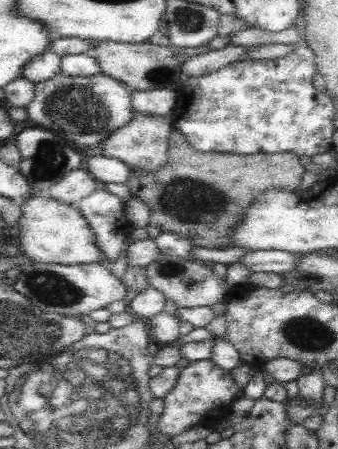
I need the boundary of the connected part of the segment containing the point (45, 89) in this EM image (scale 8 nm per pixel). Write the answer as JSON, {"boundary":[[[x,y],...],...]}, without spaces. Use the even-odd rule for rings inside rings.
{"boundary":[[[59,72],[45,81],[34,83],[34,96],[24,109],[33,123],[45,130],[63,133],[74,148],[76,145],[97,146],[106,135],[125,125],[133,113],[130,91],[103,73],[71,77]]]}

